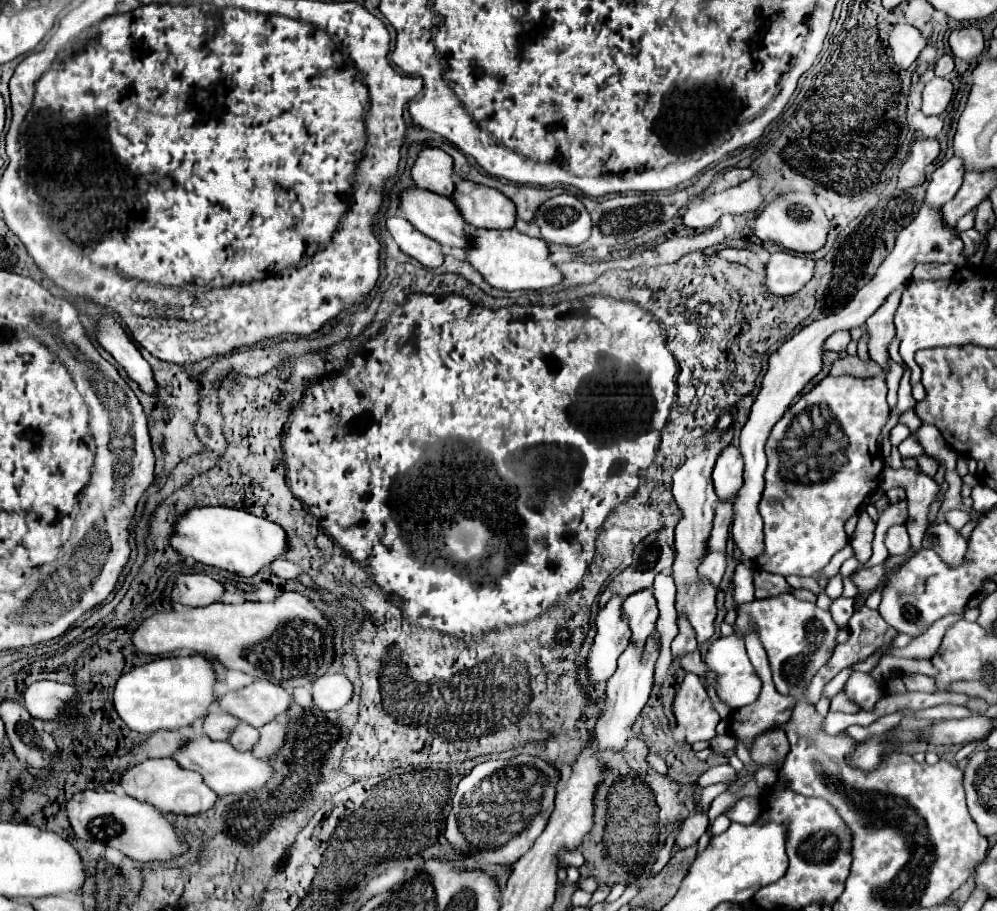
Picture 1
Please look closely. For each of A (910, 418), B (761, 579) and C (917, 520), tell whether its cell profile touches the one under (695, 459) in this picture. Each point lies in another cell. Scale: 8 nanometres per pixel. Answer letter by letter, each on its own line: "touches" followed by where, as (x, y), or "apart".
A: apart
B: apart
C: apart

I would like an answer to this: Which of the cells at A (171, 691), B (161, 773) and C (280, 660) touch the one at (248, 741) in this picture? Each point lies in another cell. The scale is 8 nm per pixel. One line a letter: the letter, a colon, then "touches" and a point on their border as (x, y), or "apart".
A: apart
B: apart
C: apart

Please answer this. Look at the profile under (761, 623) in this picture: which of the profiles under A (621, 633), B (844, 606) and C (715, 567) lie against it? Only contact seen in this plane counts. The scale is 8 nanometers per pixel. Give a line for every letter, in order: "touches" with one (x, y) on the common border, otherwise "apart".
A: apart
B: touches (834, 620)
C: apart

